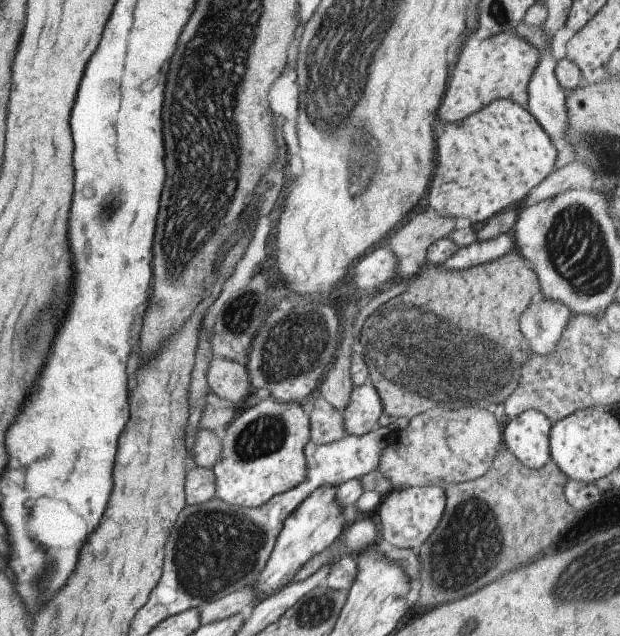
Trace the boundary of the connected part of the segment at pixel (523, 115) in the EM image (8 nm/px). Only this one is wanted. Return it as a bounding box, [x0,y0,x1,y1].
[425,99,556,224]

